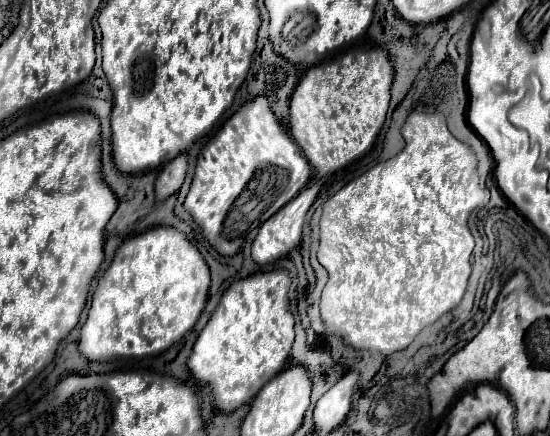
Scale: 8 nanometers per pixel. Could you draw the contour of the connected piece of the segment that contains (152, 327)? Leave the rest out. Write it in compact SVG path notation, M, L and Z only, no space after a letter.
M156 226L120 244L108 270L98 278L92 294L88 318L80 330L78 350L90 362L106 362L118 356L154 356L176 344L188 330L194 328L208 300L210 270L198 248L176 228Z

